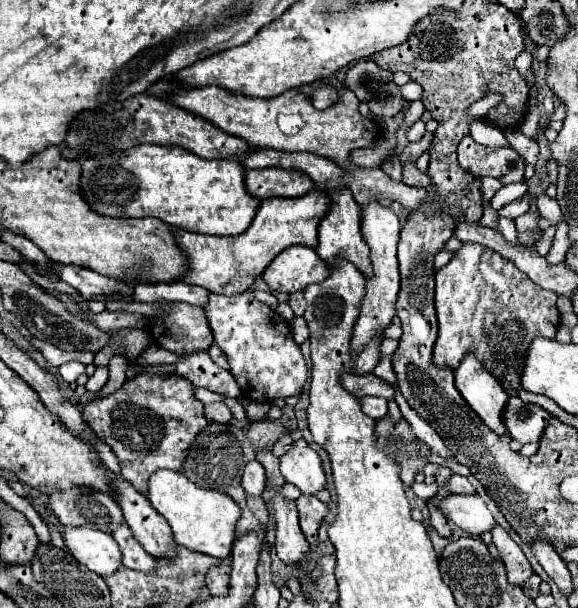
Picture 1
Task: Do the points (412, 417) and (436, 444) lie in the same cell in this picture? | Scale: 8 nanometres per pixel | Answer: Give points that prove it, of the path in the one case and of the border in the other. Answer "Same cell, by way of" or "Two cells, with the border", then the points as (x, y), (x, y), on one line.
Same cell, by way of (424, 432)

